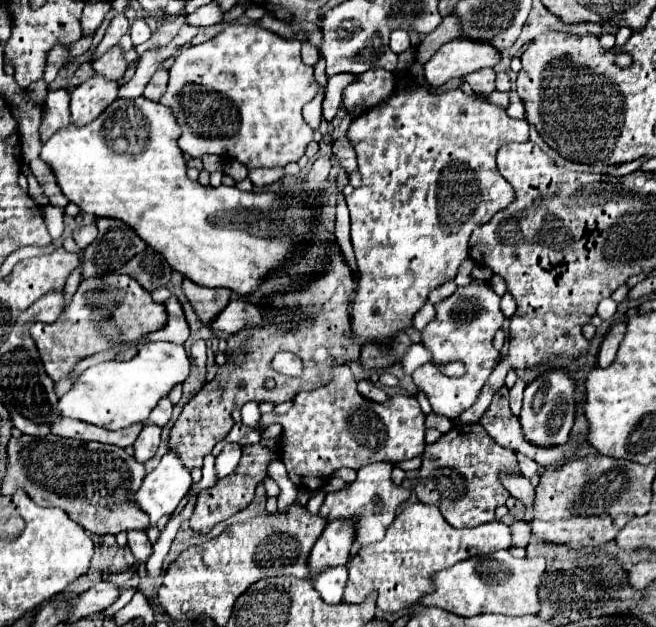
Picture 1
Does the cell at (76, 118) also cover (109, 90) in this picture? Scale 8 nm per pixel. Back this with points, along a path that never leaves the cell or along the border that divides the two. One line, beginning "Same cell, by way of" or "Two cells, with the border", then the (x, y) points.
Same cell, by way of (84, 111), (86, 97)

